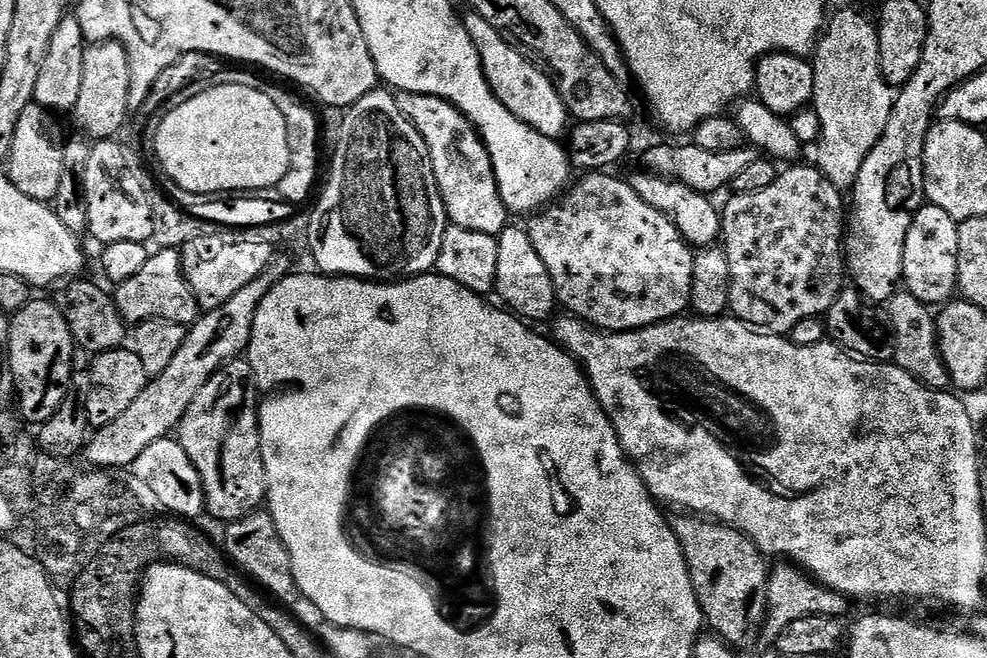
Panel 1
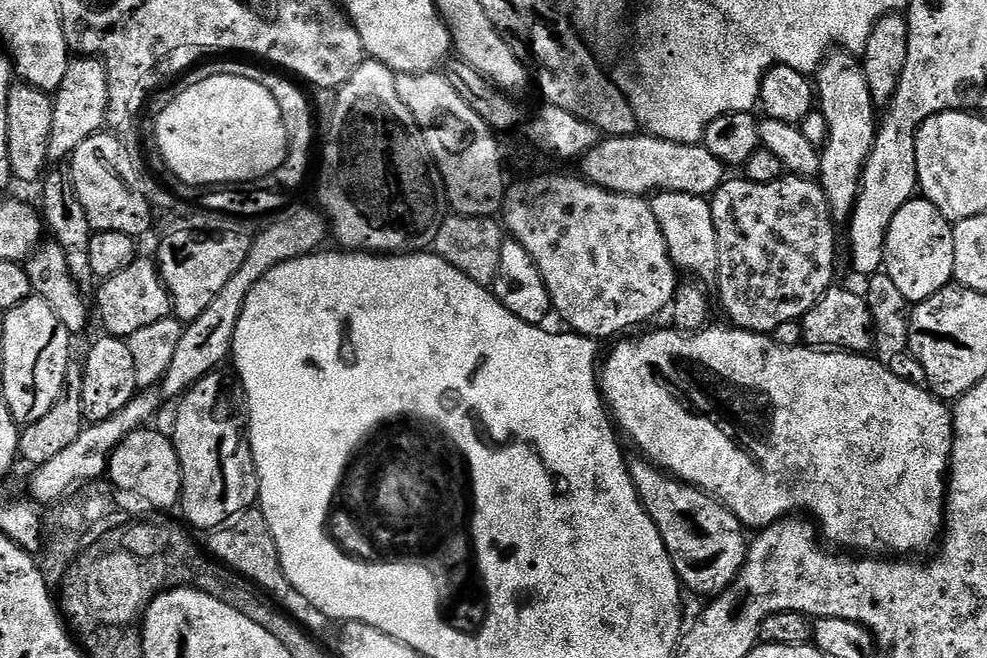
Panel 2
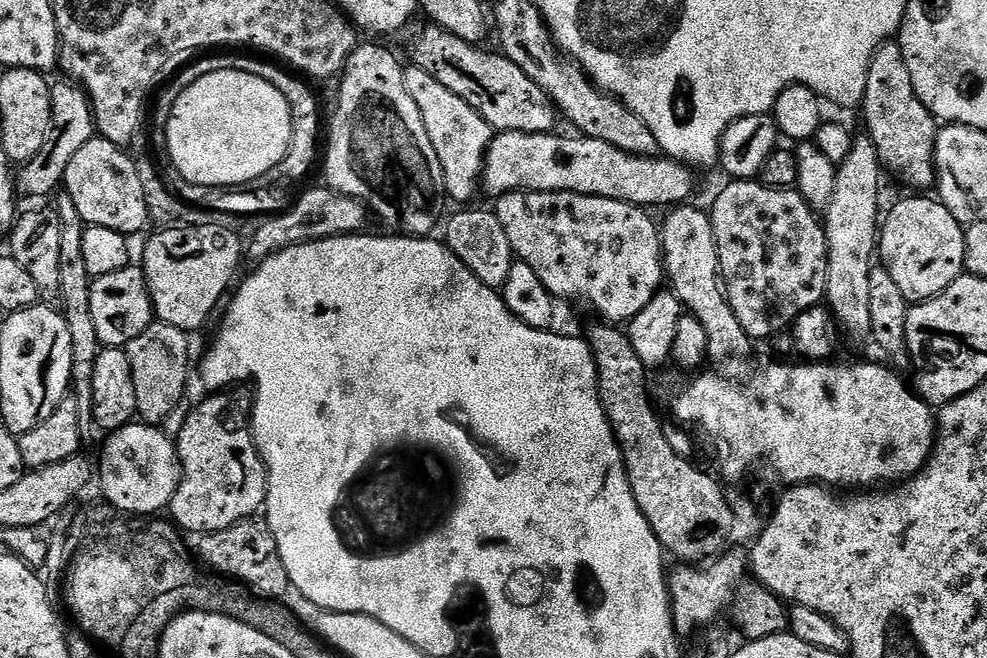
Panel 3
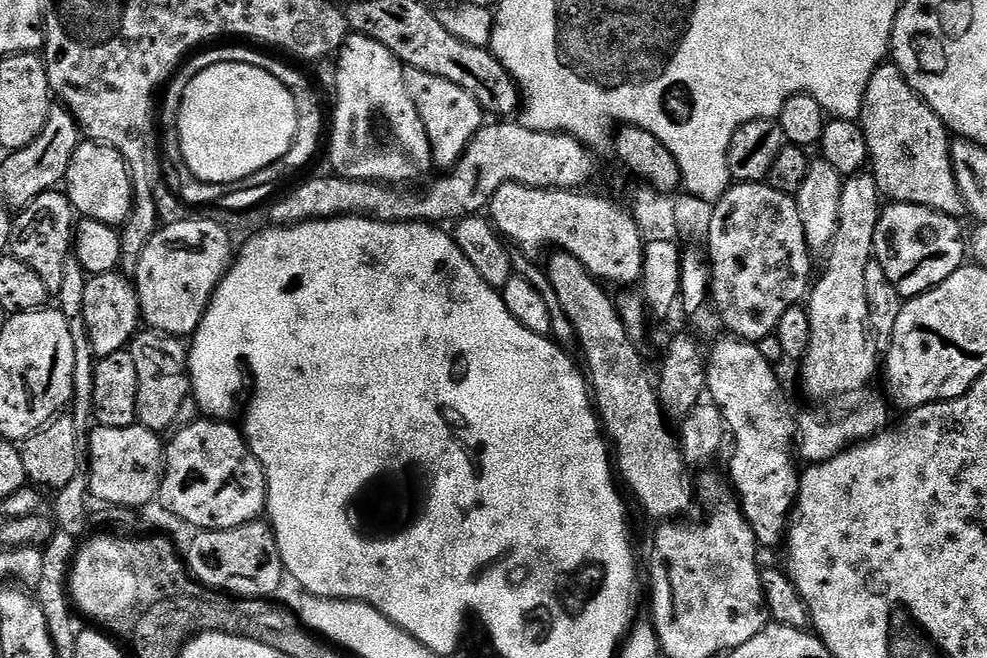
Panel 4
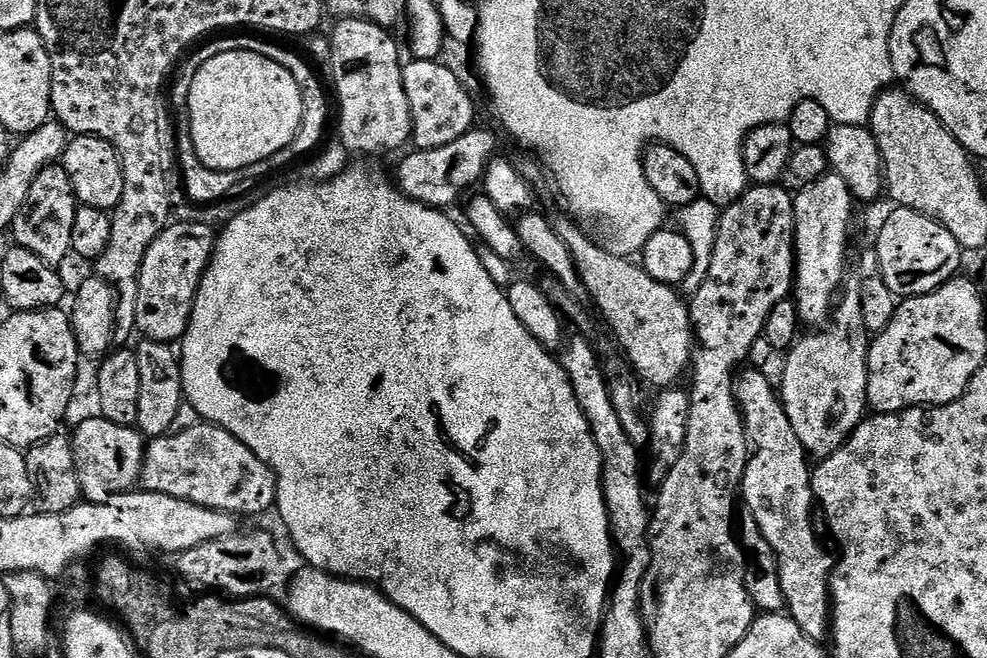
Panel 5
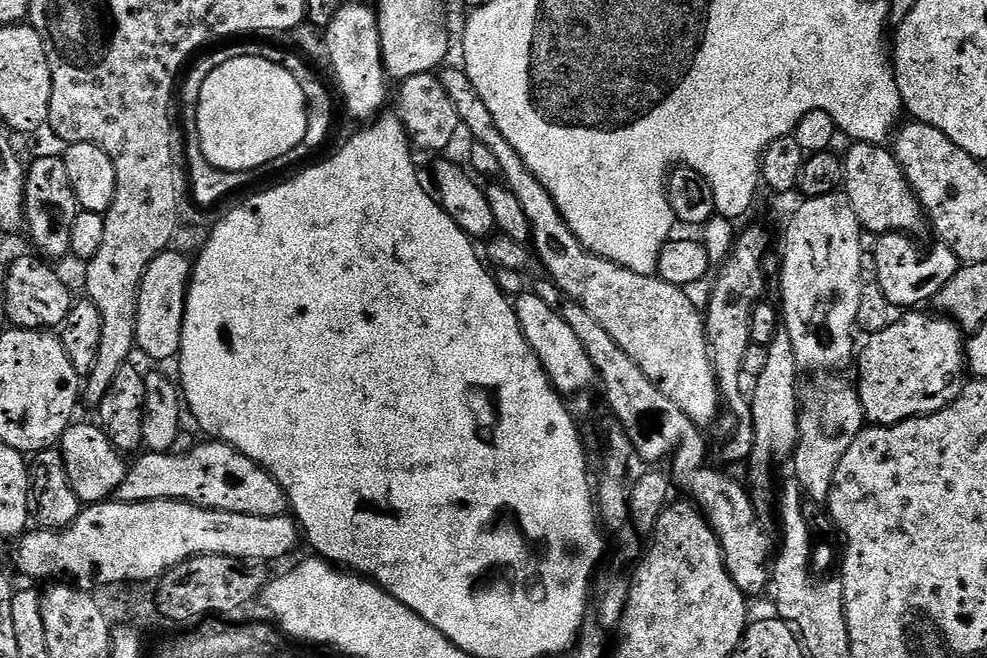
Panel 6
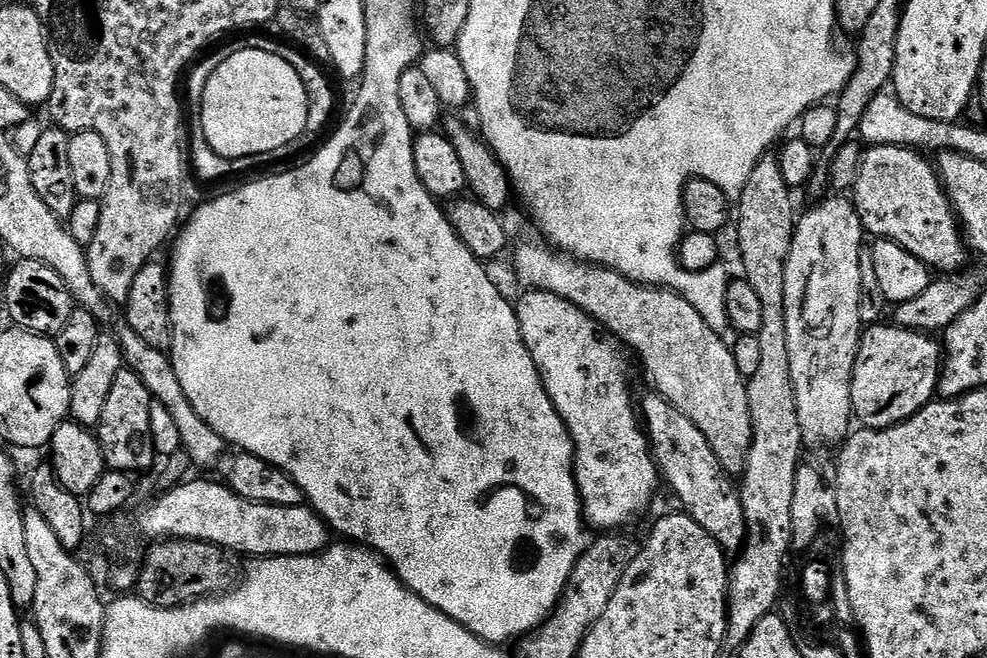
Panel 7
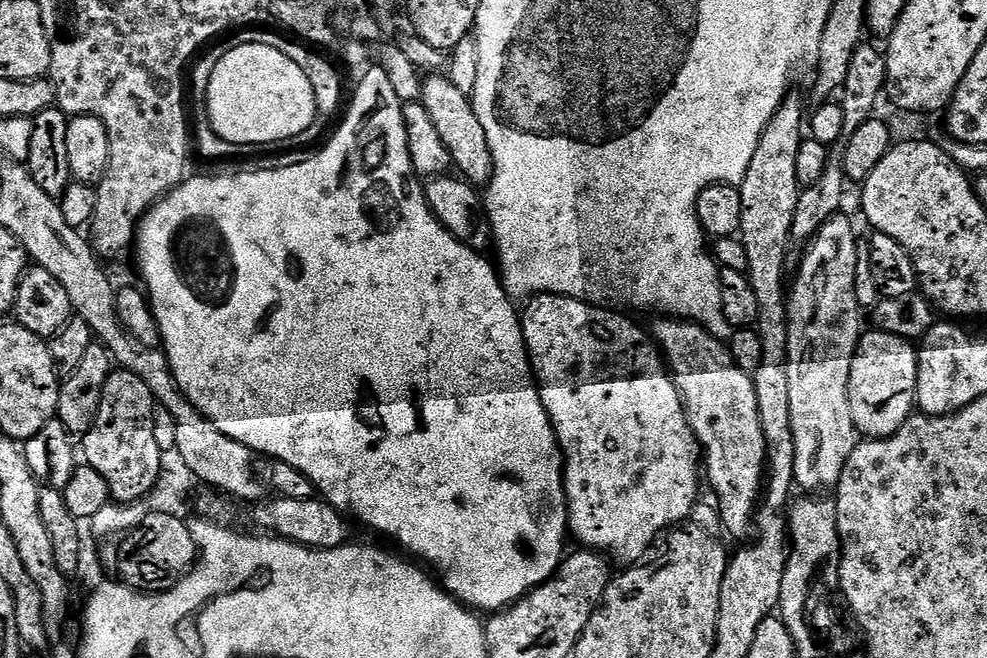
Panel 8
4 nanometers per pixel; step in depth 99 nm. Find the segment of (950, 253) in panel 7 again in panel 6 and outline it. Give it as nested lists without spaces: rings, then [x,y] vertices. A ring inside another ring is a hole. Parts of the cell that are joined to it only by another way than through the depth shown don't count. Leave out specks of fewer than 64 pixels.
[[[878,144],[851,145],[848,153],[843,153],[844,179],[842,191],[848,197],[854,214],[859,218],[861,225],[875,234],[899,232],[916,234],[920,227],[925,227],[926,217],[920,206],[920,199],[913,192],[899,162],[887,147]]]

